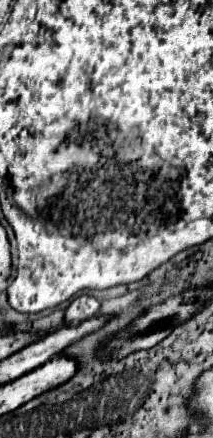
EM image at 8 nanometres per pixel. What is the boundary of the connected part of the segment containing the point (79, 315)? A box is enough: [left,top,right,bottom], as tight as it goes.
[65,295,99,325]

